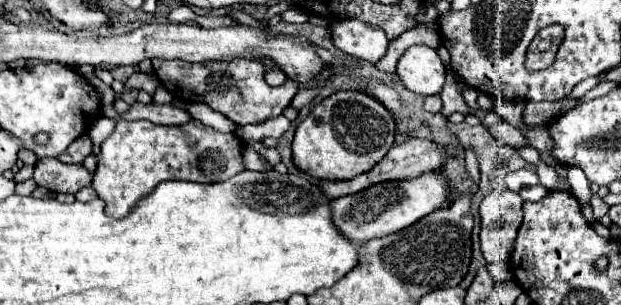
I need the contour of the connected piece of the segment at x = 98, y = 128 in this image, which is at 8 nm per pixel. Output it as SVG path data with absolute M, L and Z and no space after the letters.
M100 116L100 120L96 120L96 122L90 126L90 130L88 130L94 146L100 146L100 144L114 132L114 126L116 126L116 120L114 120L114 118Z

